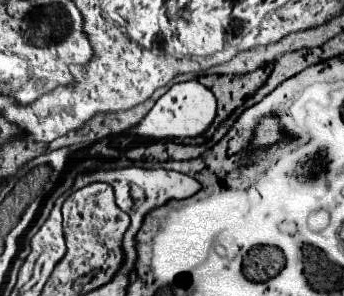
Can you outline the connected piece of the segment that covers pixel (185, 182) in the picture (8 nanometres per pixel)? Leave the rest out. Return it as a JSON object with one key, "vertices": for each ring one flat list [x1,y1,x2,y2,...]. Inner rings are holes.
{"vertices":[[126,167,126,169,100,169,80,174,76,177,71,191,78,190,93,182,104,182,112,185,114,193,116,193,118,207,122,207,122,211,128,213,132,219,132,223,124,235,124,253,136,253,134,251,134,235,136,235,136,231,138,231,138,227,140,227,140,223,148,211,152,211,158,205,164,205,170,199,186,199,200,189,198,181,194,181,188,175,176,173,176,171,166,171,166,169,152,169,150,171,150,169,140,169,140,167]]}

